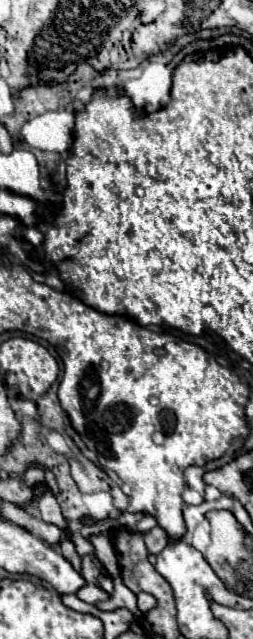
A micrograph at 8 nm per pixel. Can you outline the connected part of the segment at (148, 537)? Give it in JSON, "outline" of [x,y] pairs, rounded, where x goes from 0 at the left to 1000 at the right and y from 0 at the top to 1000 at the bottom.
{"outline":[[[617,823],[569,836],[569,848],[593,867],[632,867],[664,854],[664,836],[632,823]]]}

